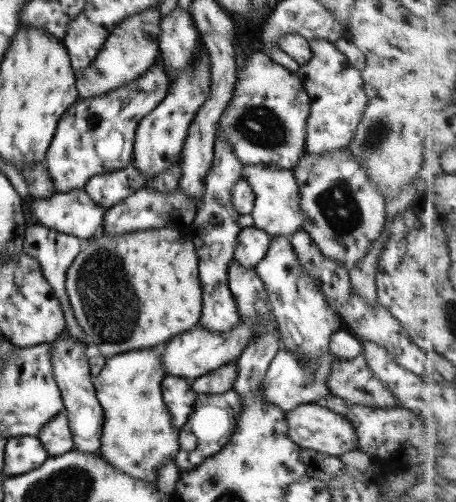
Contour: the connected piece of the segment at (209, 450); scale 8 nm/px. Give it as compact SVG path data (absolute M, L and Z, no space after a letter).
M234 389L225 391L223 394L196 394L189 420L179 429L180 448L173 459L178 470L184 472L184 470L198 468L208 456L213 456L222 450L234 433L240 412L242 412L242 399Z

